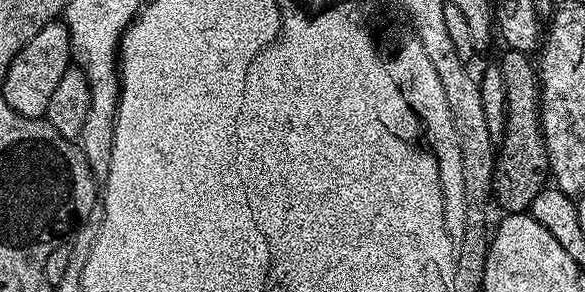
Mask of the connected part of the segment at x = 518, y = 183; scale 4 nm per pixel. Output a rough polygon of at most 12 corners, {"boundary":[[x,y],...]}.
{"boundary":[[505,49],[507,119],[491,197],[524,213],[551,177],[541,83],[530,54]]}

